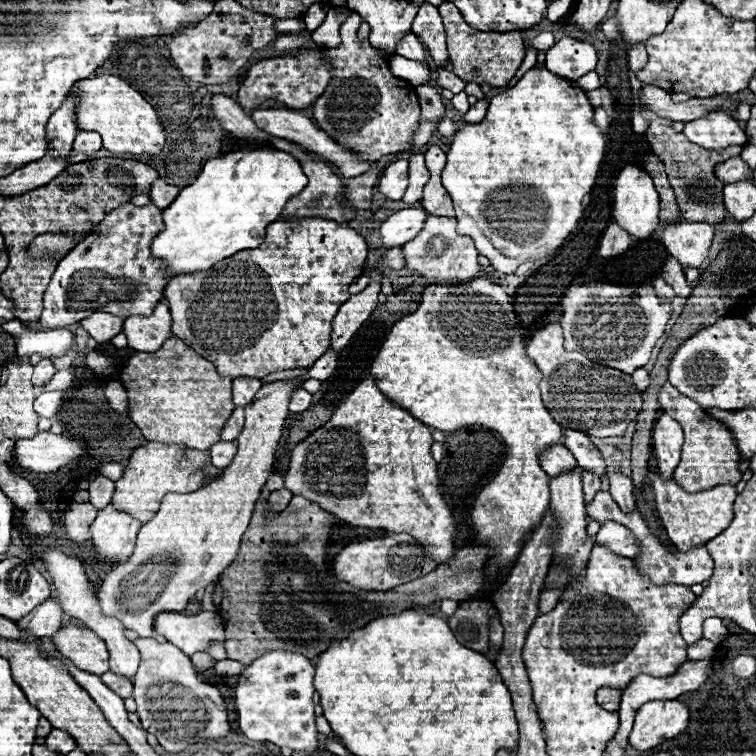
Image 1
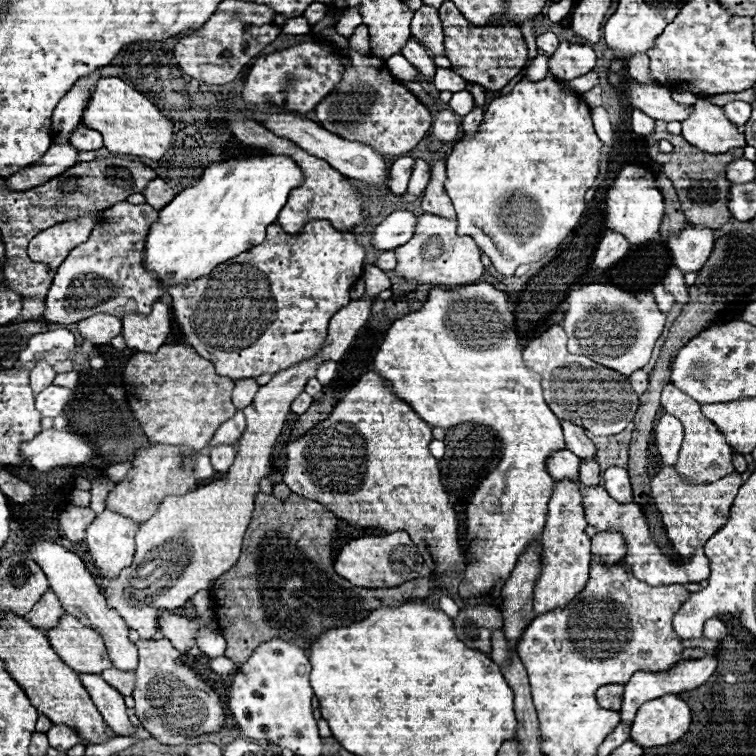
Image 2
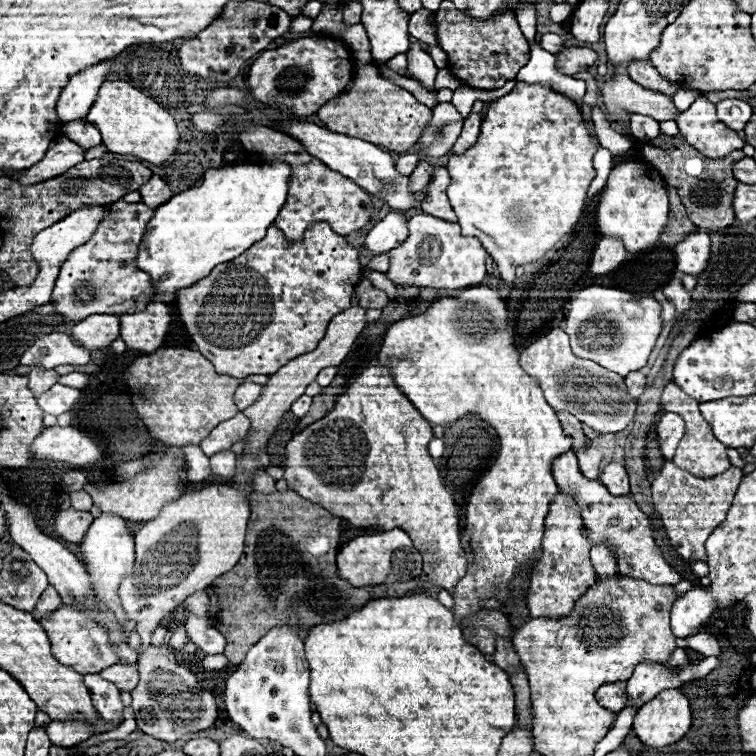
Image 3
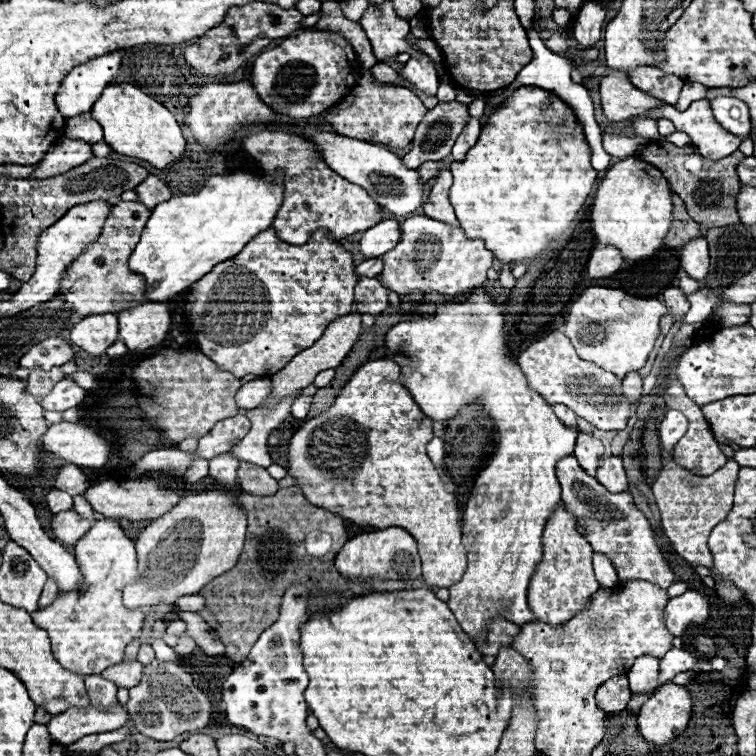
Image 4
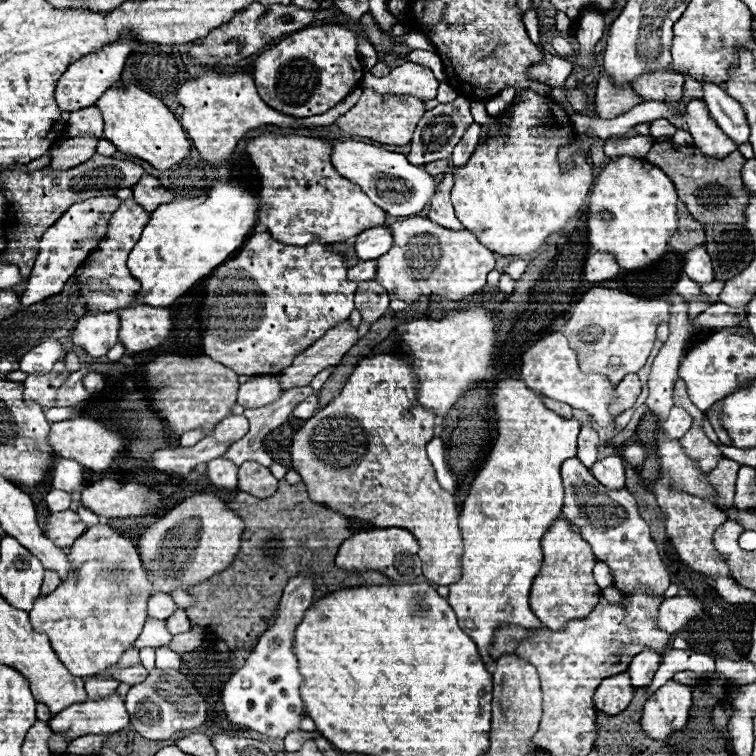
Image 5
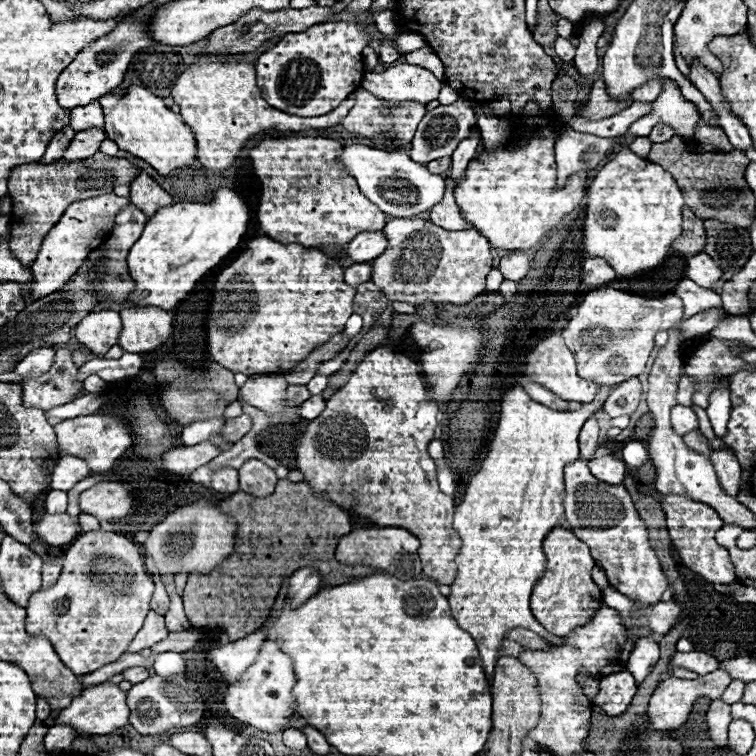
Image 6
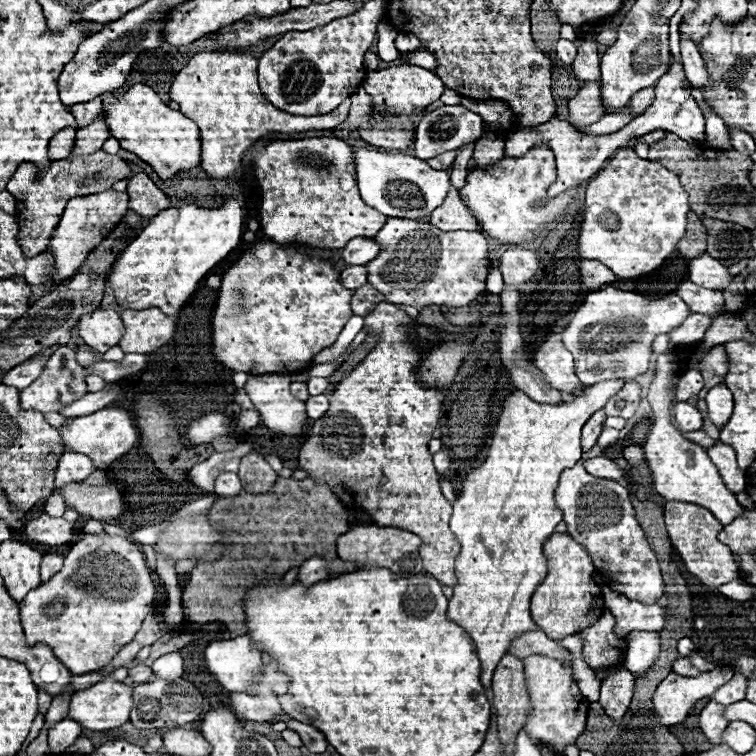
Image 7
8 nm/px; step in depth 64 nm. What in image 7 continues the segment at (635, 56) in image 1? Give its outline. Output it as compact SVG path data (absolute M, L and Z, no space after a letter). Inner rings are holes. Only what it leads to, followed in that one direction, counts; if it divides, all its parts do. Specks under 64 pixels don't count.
M654 86L636 92L636 94L632 96L632 100L630 100L630 108L634 108L636 114L642 114L652 102L654 102Z

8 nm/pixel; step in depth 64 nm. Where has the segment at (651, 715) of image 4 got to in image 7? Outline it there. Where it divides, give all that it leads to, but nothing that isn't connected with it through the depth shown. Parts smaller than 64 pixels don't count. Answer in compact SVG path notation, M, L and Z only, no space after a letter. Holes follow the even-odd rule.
M718 666L712 672L704 672L696 678L668 674L666 680L654 692L652 704L662 726L674 726L686 720L692 706L704 696L712 696L722 684L732 680L734 672L726 666Z

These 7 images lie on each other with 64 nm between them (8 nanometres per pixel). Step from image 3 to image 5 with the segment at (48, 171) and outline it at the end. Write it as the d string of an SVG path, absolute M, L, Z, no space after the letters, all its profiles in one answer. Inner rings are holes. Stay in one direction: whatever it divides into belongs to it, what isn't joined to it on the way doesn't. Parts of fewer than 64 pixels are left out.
M94 136L68 138L50 152L50 164L46 168L48 170L68 170L72 166L80 166L96 154L96 144L98 144L98 138Z

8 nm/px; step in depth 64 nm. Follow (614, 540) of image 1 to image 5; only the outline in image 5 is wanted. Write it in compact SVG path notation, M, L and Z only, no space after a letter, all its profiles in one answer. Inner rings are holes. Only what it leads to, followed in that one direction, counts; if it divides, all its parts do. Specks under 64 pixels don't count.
M596 560L596 566L594 566L594 578L596 578L596 584L604 590L604 588L610 588L614 584L614 578L612 578L612 572L610 568L602 562L602 560Z

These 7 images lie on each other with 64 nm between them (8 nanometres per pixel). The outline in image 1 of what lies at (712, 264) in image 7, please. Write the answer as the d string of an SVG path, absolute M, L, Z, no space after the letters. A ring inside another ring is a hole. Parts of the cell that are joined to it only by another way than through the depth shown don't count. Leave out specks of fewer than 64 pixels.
M680 220L676 224L660 224L656 236L660 236L666 250L676 256L682 266L698 268L708 256L714 226L708 222Z

